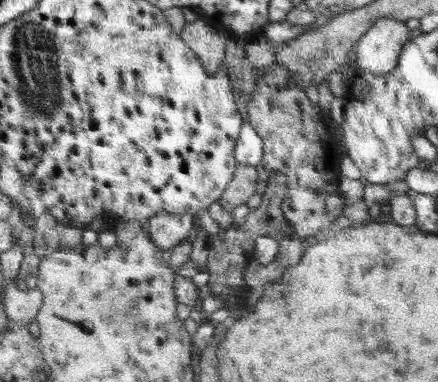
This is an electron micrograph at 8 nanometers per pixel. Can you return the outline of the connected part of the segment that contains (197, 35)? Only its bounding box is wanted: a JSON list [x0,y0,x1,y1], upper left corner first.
[181,18,229,74]

